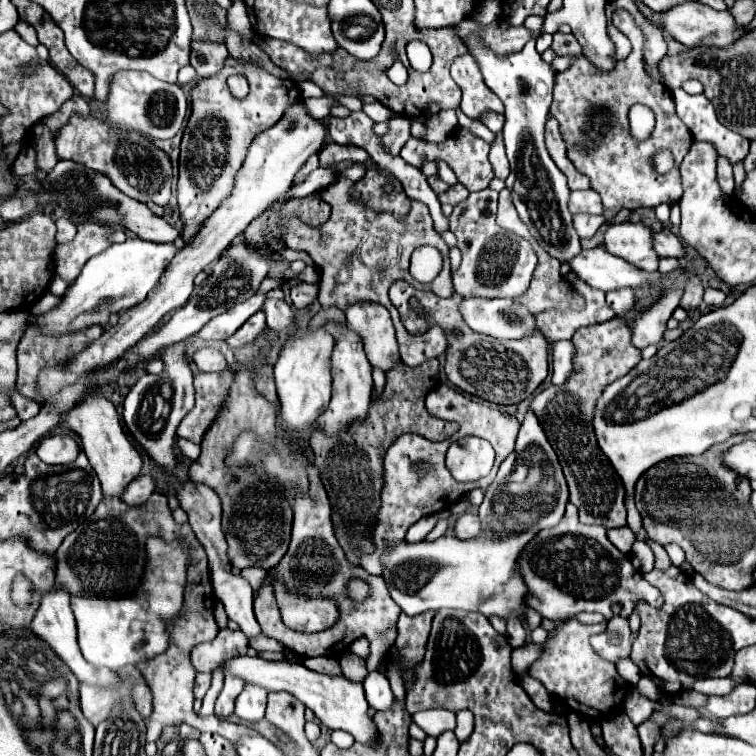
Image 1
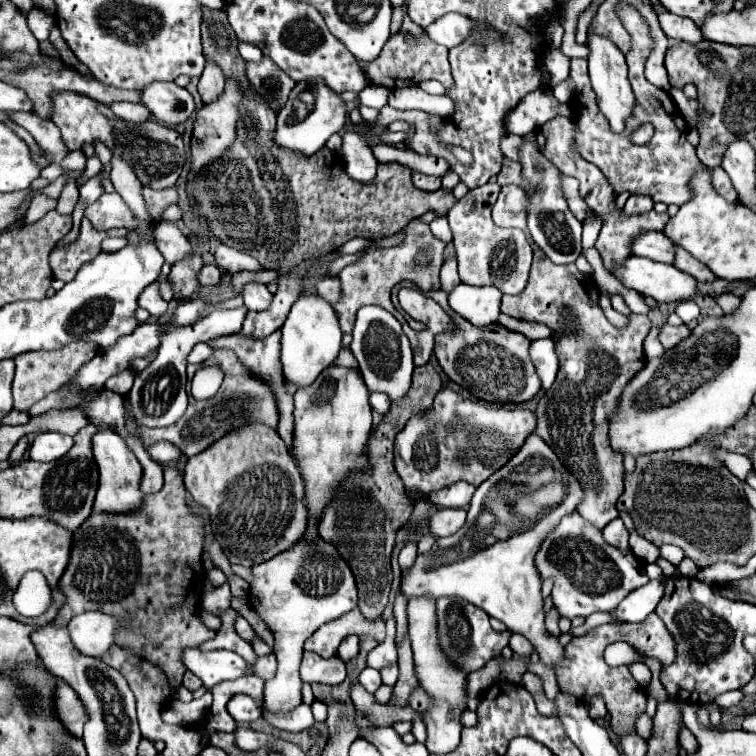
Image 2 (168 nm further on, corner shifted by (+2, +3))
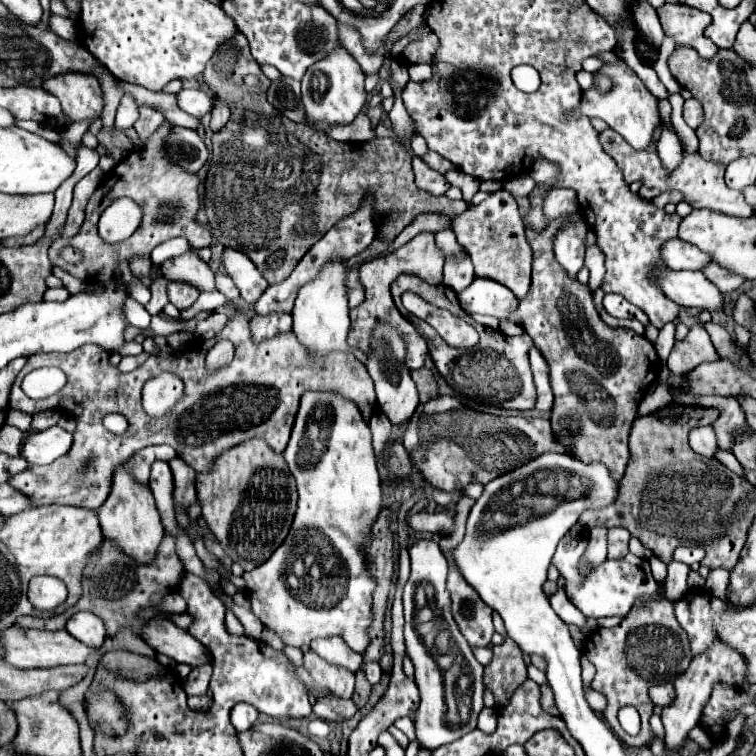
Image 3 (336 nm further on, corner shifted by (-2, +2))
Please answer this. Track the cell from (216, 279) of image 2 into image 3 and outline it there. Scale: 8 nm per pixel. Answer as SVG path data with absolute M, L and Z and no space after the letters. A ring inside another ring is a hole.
M217 273L217 275L215 275L215 281L217 281L217 289L219 289L229 301L235 301L235 299L239 297L239 289L235 287L235 283L231 281L229 275Z

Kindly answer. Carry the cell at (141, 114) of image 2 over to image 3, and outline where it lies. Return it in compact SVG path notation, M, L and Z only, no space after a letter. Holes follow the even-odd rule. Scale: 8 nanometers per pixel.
M141 105L139 111L141 111L141 117L135 121L133 127L139 133L139 139L147 141L155 133L155 129L163 123L163 115L157 109L147 107L147 105Z

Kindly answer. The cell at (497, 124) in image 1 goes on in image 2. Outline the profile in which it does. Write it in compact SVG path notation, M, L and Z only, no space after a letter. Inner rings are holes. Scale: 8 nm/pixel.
M537 88L535 92L529 92L523 100L519 100L519 104L505 116L505 128L511 134L523 136L541 128L557 114L573 116L573 108L569 104L559 104L553 98L551 90Z

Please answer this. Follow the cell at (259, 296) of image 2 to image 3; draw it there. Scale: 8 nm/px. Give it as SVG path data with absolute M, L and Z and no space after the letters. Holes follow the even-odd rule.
M225 247L221 253L221 265L223 265L225 273L235 281L237 289L241 291L241 297L247 303L255 303L269 285L245 253Z

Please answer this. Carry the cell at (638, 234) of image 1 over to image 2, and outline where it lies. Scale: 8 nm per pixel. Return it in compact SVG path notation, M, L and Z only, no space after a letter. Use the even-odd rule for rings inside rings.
M639 232L631 242L631 252L655 262L673 262L673 242L663 232Z

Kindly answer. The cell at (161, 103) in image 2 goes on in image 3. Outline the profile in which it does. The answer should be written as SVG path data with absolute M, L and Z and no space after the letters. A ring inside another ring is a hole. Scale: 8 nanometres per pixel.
M183 89L181 93L177 93L177 101L179 107L195 117L203 117L207 113L211 113L215 101L209 93L201 91L201 89Z

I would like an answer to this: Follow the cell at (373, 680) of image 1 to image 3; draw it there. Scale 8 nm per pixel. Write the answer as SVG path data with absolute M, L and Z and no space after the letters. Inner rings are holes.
M365 661L365 663L361 665L361 669L363 669L363 673L365 673L365 677L367 677L367 681L369 681L371 685L377 685L377 683L381 681L383 671L381 671L381 665L379 665L377 661Z

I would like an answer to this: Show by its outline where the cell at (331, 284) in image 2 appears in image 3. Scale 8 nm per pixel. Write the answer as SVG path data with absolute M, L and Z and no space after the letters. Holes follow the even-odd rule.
M351 269L347 275L347 293L349 293L349 307L357 307L365 299L365 289L359 281L359 269Z

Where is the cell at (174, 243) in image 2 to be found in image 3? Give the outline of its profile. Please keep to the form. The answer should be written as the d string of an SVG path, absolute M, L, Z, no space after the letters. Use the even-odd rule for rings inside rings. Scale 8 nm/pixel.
M185 253L181 257L173 257L165 261L161 265L161 273L167 281L187 283L201 293L215 291L215 273L195 253Z

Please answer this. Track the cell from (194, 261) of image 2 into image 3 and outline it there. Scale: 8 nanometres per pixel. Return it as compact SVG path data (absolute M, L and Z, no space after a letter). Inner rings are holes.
M169 283L167 287L167 293L169 293L169 301L177 307L177 309L187 309L191 307L197 297L199 297L199 291L189 287L189 285L183 285L183 283Z

